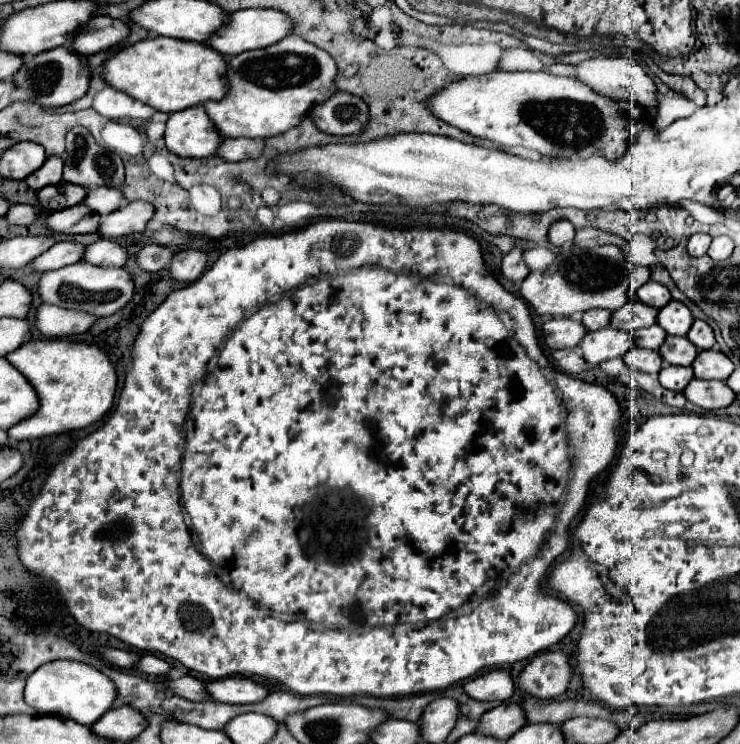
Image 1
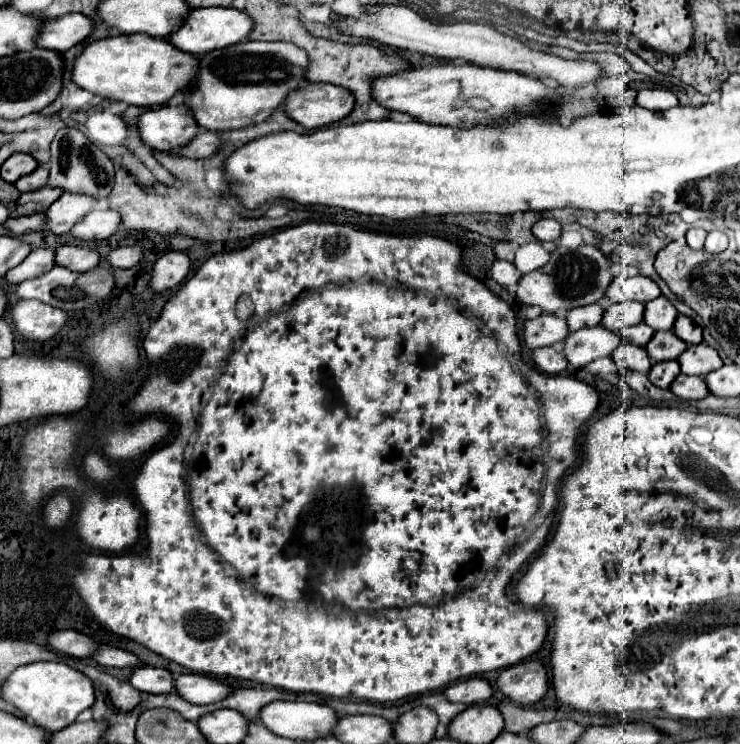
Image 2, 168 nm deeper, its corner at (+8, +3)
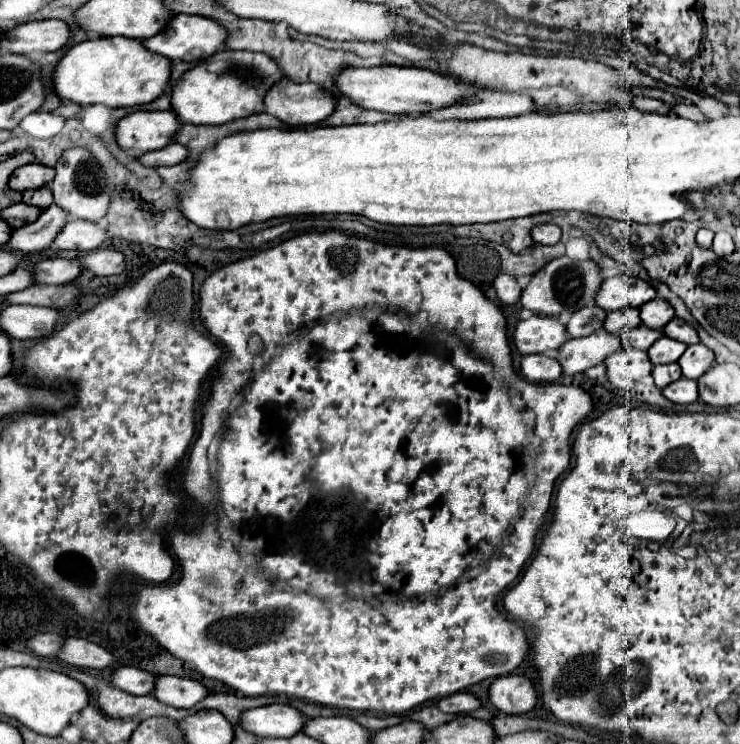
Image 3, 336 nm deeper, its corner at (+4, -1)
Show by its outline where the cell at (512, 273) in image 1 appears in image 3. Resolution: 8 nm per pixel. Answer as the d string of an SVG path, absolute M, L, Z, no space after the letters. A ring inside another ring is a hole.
M501 272L495 278L495 290L503 304L515 304L521 296L521 286L517 284L517 280L513 280L513 276L509 276L505 272Z

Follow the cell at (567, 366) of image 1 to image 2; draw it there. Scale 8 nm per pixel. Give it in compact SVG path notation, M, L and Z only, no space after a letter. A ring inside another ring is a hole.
M537 348L531 352L531 360L543 374L561 374L567 368L565 356L551 348Z

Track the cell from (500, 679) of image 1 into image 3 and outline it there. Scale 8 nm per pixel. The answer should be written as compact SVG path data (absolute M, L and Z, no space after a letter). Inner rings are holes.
M457 692L457 694L451 694L449 698L441 698L437 706L449 714L467 714L477 710L481 706L481 700L471 692Z

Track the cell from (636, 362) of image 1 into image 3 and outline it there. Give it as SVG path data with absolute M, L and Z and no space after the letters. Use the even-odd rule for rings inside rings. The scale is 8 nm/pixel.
M635 348L617 350L615 354L611 354L605 360L605 366L607 366L609 382L619 388L627 388L627 390L635 380L649 376L653 370L653 364L651 364L647 352L635 350Z

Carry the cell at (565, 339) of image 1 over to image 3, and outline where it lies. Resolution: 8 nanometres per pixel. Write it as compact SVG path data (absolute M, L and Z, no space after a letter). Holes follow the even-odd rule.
M531 316L517 324L513 340L521 354L543 354L551 348L561 348L567 340L567 330L557 318Z

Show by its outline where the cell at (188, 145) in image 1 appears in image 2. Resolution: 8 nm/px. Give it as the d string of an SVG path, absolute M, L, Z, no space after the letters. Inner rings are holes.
M183 104L147 110L137 118L137 130L145 146L159 152L171 152L191 142L199 126L191 110Z

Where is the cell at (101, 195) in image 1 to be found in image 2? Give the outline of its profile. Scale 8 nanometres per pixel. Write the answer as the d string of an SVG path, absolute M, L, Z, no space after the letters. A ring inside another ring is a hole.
M61 194L57 202L45 212L45 230L53 234L67 234L71 226L81 220L87 212L91 212L95 198L85 198L79 194Z

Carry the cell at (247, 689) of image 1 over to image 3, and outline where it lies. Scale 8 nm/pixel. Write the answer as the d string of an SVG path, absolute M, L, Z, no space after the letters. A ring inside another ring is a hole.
M159 676L155 690L155 698L159 698L165 704L171 704L175 708L193 708L201 698L209 694L209 690L191 678L179 678L179 676Z

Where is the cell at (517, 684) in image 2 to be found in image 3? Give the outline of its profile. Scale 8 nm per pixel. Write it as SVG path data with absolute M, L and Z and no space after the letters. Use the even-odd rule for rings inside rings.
M509 674L491 684L489 700L505 714L525 714L537 704L537 690L527 676Z

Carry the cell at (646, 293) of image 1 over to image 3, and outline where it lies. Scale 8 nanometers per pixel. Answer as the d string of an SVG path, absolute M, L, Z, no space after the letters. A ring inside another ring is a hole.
M619 274L613 278L607 278L597 296L595 296L595 304L607 312L613 310L621 310L627 306L643 306L645 302L651 302L657 296L655 288L641 280L641 278L633 278L629 274Z

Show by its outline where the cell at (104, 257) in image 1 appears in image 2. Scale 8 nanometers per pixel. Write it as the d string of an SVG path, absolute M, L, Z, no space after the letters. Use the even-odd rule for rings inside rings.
M61 246L55 256L55 264L61 264L63 268L69 268L73 272L85 272L99 264L99 254L81 246Z

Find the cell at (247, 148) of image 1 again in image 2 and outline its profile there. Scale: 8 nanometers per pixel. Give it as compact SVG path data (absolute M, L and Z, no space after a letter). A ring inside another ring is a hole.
M201 130L193 142L173 150L175 156L181 156L181 158L207 158L209 154L213 154L213 150L217 150L217 142L219 136L215 132L207 132L207 130Z

